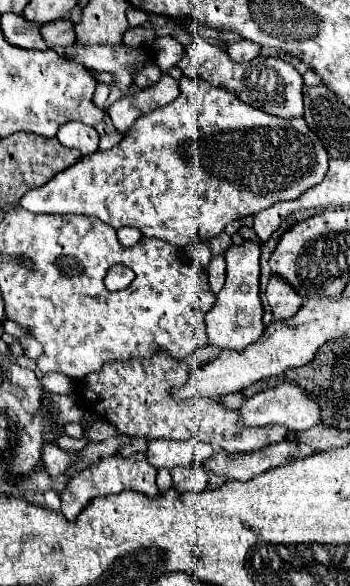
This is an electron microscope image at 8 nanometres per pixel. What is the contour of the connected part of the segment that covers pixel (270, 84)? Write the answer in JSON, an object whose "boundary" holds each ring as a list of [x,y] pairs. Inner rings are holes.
{"boundary":[[[194,33],[192,43],[184,47],[184,57],[178,67],[184,75],[204,79],[216,87],[224,87],[250,107],[284,119],[302,117],[302,75],[280,57],[256,57],[248,63],[234,63],[220,45],[214,45]]]}

